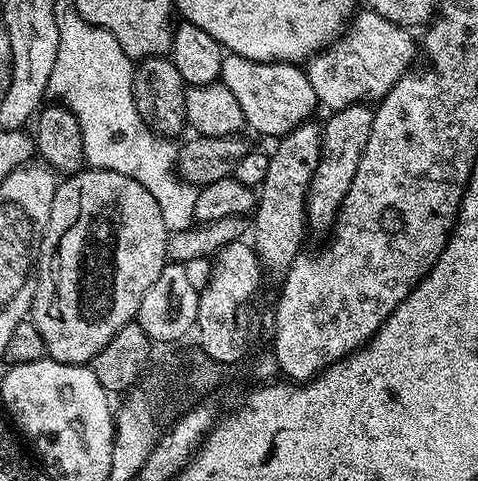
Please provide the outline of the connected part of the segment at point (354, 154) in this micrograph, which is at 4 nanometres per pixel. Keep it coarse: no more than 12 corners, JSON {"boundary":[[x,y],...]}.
{"boundary":[[356,103],[321,125],[307,227],[334,230],[375,109]]}

